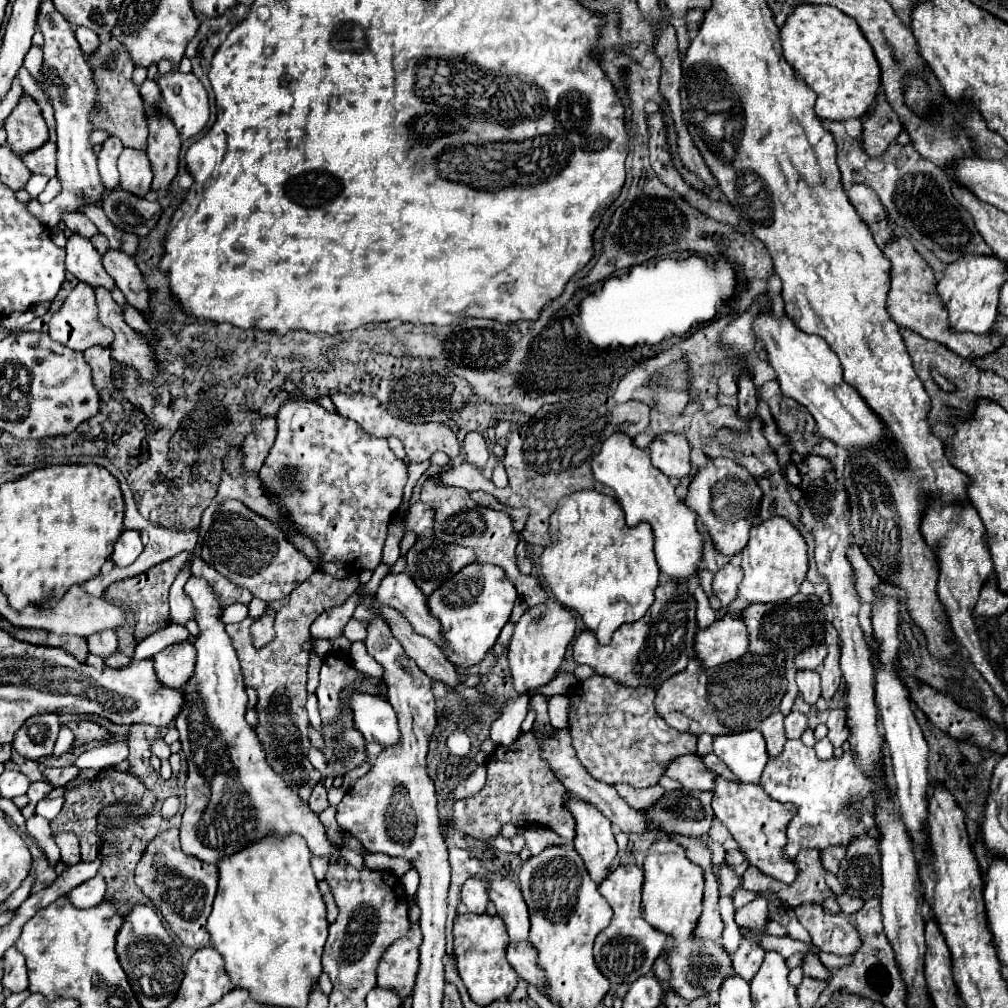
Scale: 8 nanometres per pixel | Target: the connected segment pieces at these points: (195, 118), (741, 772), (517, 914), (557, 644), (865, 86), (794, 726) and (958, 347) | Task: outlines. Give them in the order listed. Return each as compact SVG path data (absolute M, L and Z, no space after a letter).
M169 71L157 77L163 109L183 137L197 135L209 121L207 91L193 73Z
M759 731L715 737L713 751L743 783L759 783L765 763L769 761L765 739Z
M487 873L485 875L491 881L491 901L497 907L497 915L505 921L509 941L511 943L521 943L529 941L529 911L527 905L521 897L521 891L517 883L511 879L497 875L497 873Z
M551 597L545 603L535 605L523 613L509 643L509 667L513 685L519 693L535 691L555 677L555 671L565 659L567 647L575 637L575 627L575 615Z
M795 5L787 21L783 23L781 31L781 43L785 59L795 67L797 75L817 93L815 101L815 113L821 119L831 121L847 121L851 117L863 117L873 103L877 89L879 89L879 63L871 51L871 45L867 39L863 39L863 33L859 31L859 25L849 15L843 15L835 7L827 5Z
M791 711L785 717L785 733L789 739L799 739L801 733L807 729L807 717L799 711Z
M913 251L913 257L907 257L907 261L899 261L891 269L891 295L887 305L887 313L899 327L911 327L917 331L921 337L937 341L951 351L959 353L961 357L971 357L971 355L987 355L995 351L995 347L1001 345L999 335L975 335L975 333L953 333L947 325L947 311L939 301L939 295L935 293L935 279L933 271L927 267L927 263Z

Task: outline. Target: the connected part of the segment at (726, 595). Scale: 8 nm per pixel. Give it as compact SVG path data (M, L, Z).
M727 563L723 569L719 569L713 577L713 593L721 603L721 609L717 609L717 619L721 619L723 613L729 611L729 605L737 599L737 587L743 579L743 571L735 563Z

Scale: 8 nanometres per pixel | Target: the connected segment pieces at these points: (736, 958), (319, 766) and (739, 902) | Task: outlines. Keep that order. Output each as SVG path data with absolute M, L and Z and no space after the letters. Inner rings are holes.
M741 939L741 945L737 949L737 953L733 955L733 971L735 975L751 981L755 977L755 973L759 971L761 963L763 963L765 951L759 947L757 941L753 939Z
M311 747L311 749L309 749L309 761L313 763L313 767L315 767L321 775L325 773L327 763L325 763L325 755L323 755L319 749L315 749L315 747Z
M739 885L739 887L733 891L733 895L731 895L731 899L733 899L733 907L735 907L735 909L741 909L741 907L747 905L749 901L753 901L755 895L757 895L757 893L747 891L747 889L743 889L743 887Z

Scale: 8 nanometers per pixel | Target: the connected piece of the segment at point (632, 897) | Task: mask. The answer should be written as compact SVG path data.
M619 865L599 885L599 893L607 899L607 903L613 909L613 919L609 927L603 929L595 939L595 963L611 983L631 985L635 979L647 975L655 959L667 949L669 943L669 937L665 933L651 927L643 919L641 887L643 887L643 871L637 865Z

